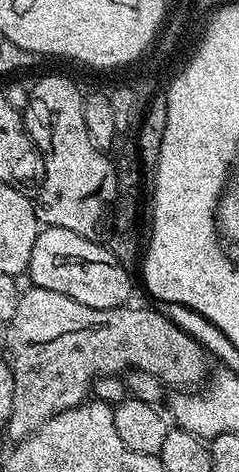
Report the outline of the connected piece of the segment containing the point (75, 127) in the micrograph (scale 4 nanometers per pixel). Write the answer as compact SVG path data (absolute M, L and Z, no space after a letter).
M49 74L28 87L29 102L23 111L25 131L33 140L34 147L43 155L43 173L40 175L41 191L35 194L35 209L42 227L67 228L76 234L92 235L101 222L107 207L116 196L116 172L114 159L93 143L87 136L87 123L83 120L83 90L61 74Z

